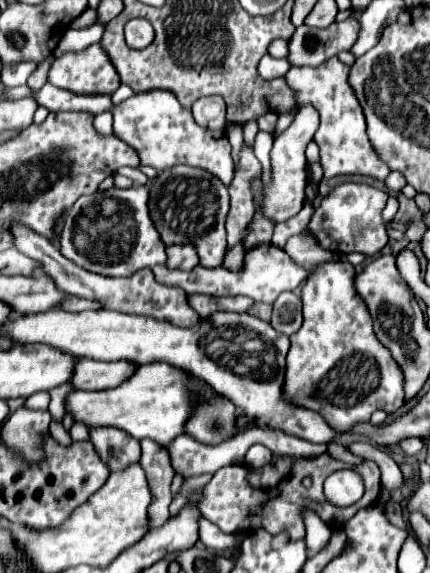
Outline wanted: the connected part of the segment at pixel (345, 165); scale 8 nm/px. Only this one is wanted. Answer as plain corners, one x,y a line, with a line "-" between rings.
337,56
317,68
293,66
291,74
287,74
287,82
293,90
299,90
299,104
313,104
321,116
321,124
313,140
321,148
321,166
325,178
337,174
363,174
385,180
391,174
391,168
381,160
369,142
363,108
349,84
349,66
345,66

